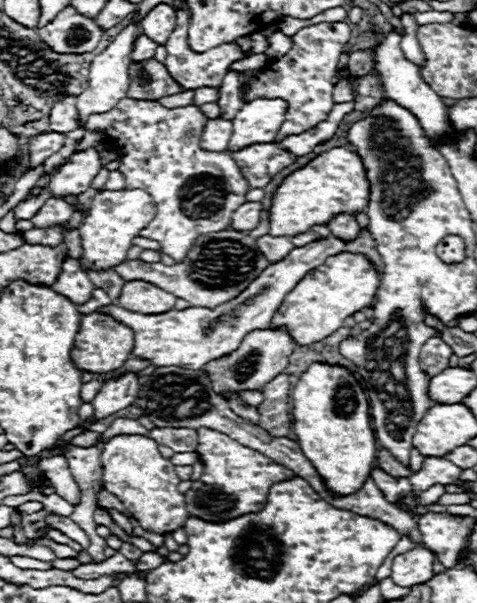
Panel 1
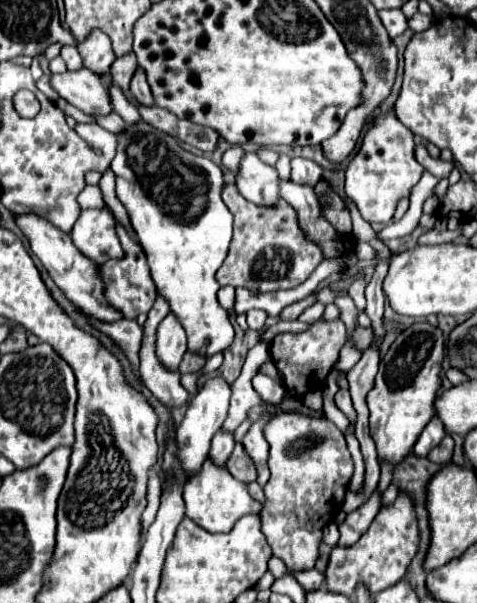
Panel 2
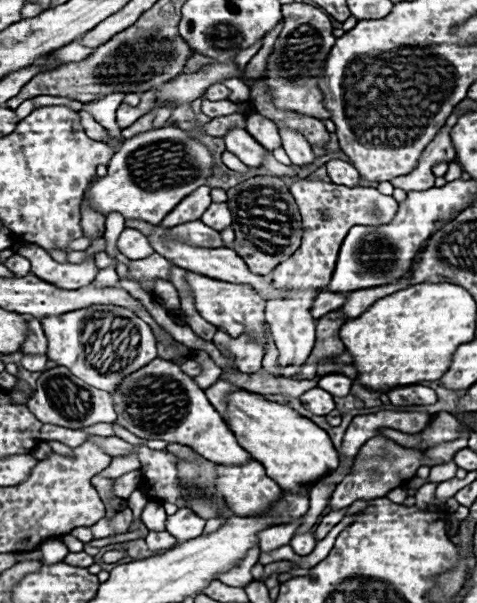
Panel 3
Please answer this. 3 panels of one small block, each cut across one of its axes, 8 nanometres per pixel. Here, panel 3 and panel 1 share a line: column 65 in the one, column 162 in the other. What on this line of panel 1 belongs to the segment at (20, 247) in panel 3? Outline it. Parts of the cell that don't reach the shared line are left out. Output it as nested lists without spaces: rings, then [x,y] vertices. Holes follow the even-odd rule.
[[[222,230],[214,234],[202,234],[202,238],[194,240],[194,246],[188,250],[182,262],[174,266],[164,266],[162,262],[148,264],[142,260],[126,260],[122,266],[114,270],[128,282],[134,278],[146,278],[146,282],[154,282],[154,286],[162,286],[162,290],[170,290],[178,294],[178,298],[188,300],[192,306],[200,308],[216,308],[230,298],[236,298],[246,286],[262,274],[262,270],[270,266],[264,254],[258,250],[256,240],[244,232]]]

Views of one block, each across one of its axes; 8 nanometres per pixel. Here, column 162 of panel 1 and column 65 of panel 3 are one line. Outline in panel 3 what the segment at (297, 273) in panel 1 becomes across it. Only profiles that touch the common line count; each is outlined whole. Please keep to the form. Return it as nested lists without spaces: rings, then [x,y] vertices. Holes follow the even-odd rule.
[[[98,304],[62,316],[48,316],[40,322],[48,338],[48,358],[58,366],[70,368],[74,376],[98,390],[112,392],[126,374],[140,370],[140,366],[156,358],[156,340],[150,326],[122,306]]]

